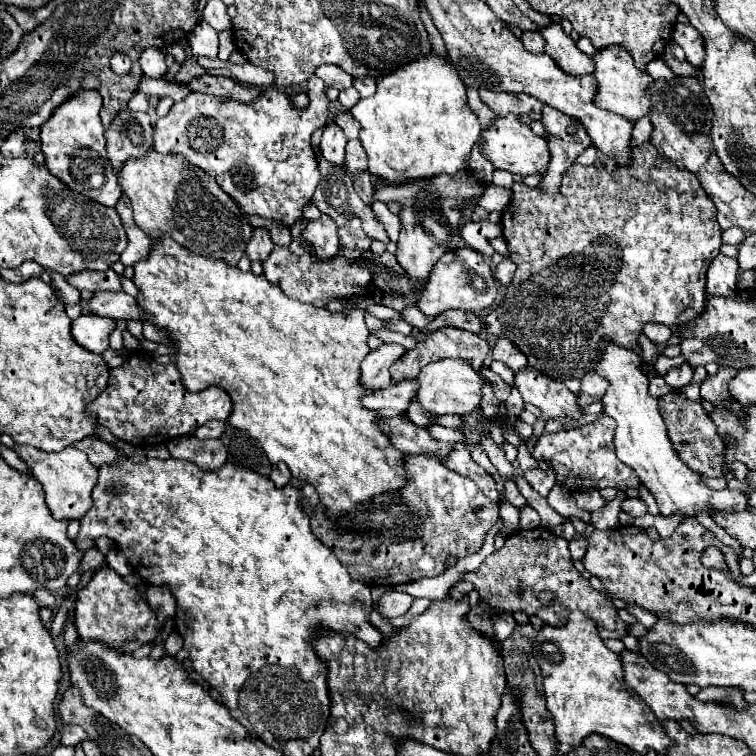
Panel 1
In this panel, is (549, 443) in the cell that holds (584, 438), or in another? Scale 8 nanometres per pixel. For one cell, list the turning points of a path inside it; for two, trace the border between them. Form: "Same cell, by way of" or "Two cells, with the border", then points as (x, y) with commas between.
Same cell, by way of (546, 441)

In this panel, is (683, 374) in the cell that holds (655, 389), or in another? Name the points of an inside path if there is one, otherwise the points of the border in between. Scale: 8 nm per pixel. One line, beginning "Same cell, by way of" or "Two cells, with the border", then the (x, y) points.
Two cells, with the border (663, 376), (665, 382), (667, 382), (669, 386), (681, 390)

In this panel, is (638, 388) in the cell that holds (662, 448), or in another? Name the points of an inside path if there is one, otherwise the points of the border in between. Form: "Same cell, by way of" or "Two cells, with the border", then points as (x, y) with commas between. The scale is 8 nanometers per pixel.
Same cell, by way of (641, 417)

